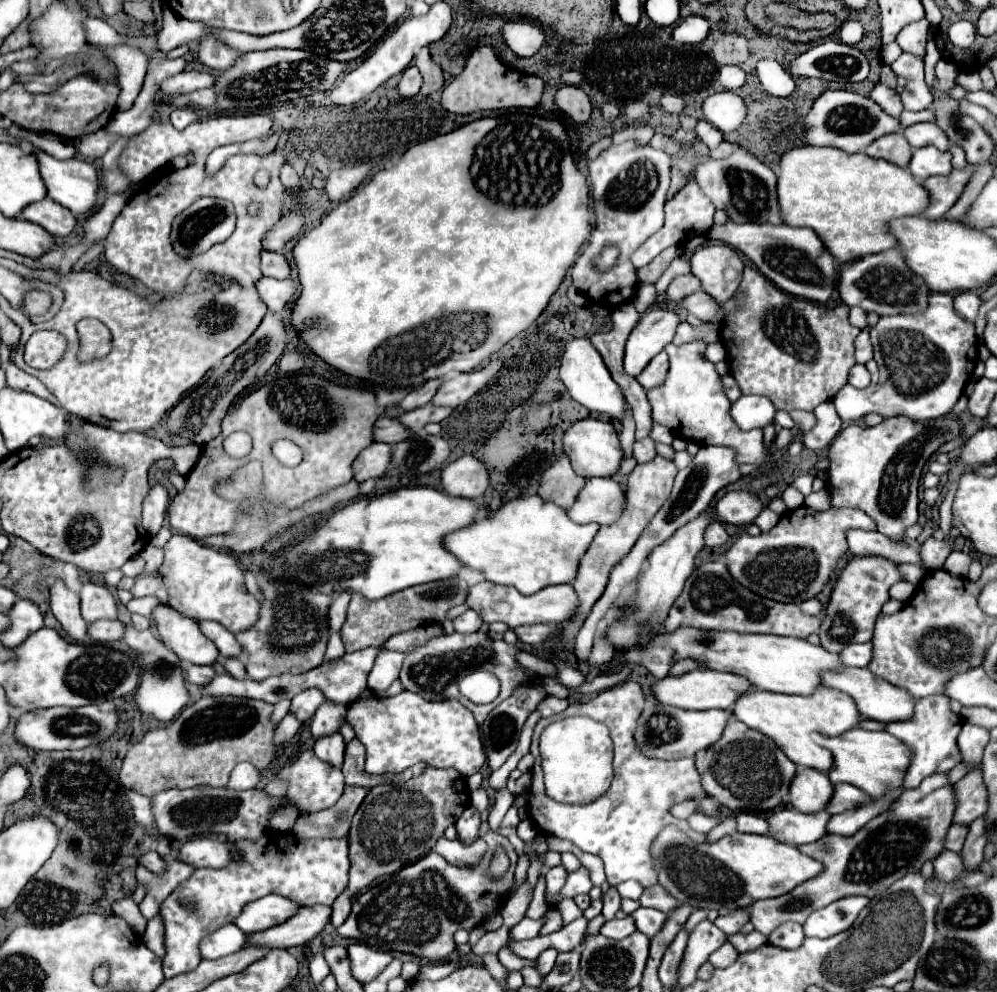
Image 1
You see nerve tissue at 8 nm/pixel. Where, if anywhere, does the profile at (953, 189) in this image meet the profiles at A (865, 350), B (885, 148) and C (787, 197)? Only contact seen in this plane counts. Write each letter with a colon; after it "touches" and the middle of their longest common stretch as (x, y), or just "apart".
A: apart
B: apart
C: touches (929, 197)

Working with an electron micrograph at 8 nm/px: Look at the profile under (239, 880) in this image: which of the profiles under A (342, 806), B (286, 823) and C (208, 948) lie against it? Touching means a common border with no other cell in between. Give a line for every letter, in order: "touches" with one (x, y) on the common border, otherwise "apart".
A: touches (317, 837)
B: touches (284, 834)
C: touches (208, 934)

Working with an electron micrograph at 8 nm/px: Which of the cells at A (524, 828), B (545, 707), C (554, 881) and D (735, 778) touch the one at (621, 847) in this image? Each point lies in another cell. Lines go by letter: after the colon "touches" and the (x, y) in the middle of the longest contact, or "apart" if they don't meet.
A: touches (535, 823)
B: touches (556, 713)
C: apart
D: touches (699, 775)

